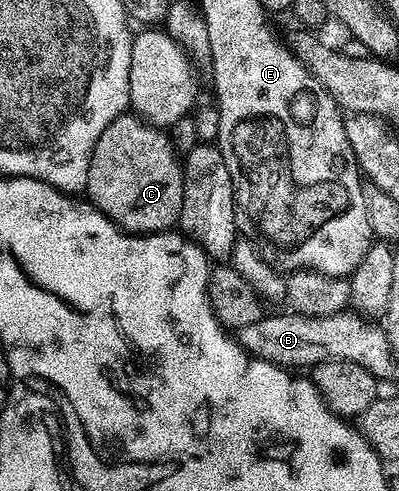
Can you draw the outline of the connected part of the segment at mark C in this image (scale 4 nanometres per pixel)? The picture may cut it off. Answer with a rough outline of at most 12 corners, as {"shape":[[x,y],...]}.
{"shape":[[127,111],[96,139],[84,190],[127,233],[178,225],[183,162]]}

